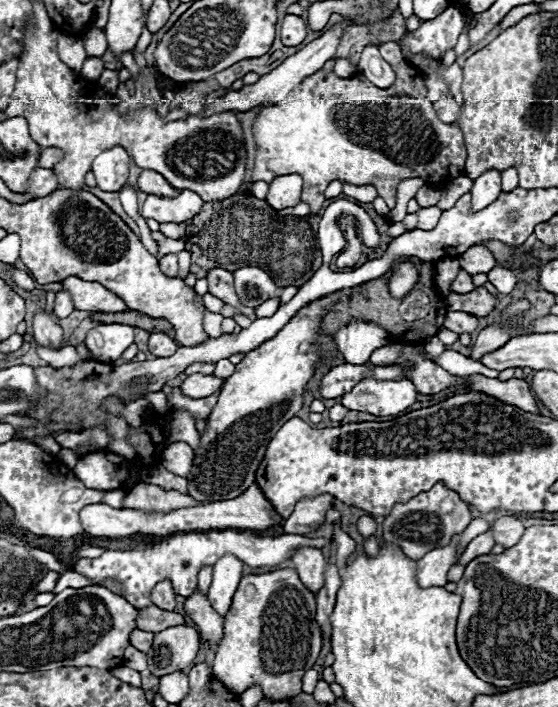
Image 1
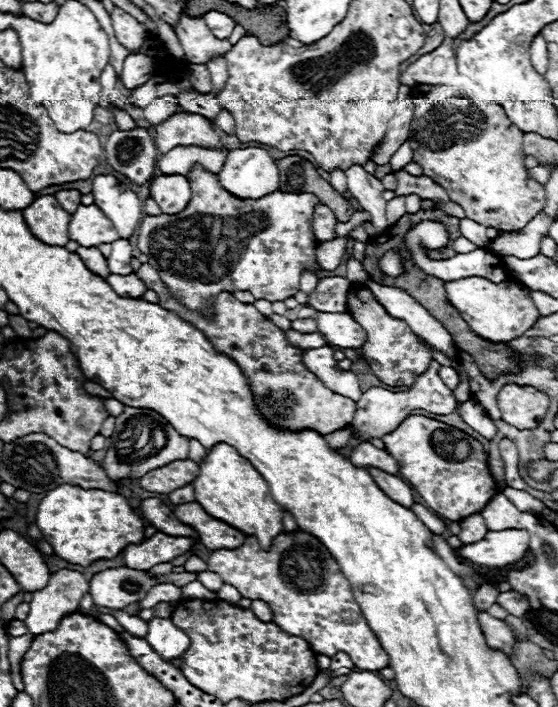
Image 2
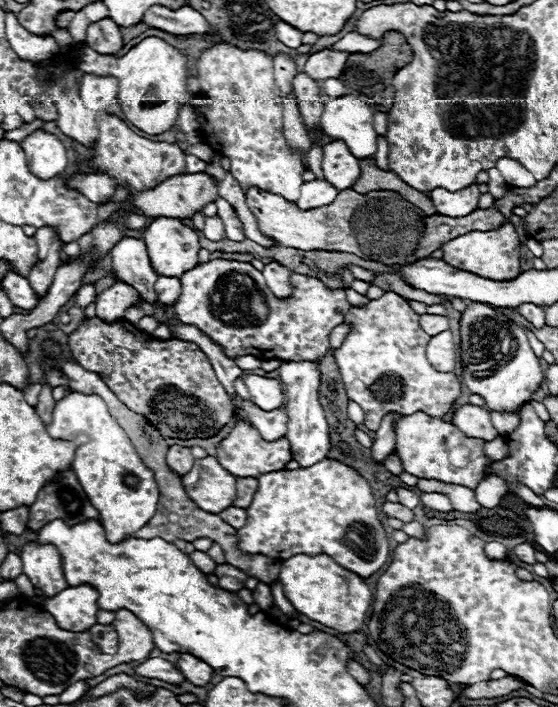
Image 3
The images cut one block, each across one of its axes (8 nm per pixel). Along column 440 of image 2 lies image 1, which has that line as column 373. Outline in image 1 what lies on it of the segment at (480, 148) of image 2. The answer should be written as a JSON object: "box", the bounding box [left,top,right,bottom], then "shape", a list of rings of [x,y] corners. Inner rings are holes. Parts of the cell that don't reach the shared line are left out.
{"box":[254,42,466,218],"shape":[[[384,42],[378,48],[396,72],[396,82],[390,88],[360,88],[360,78],[348,82],[334,76],[334,72],[326,76],[320,70],[308,76],[286,100],[268,104],[254,120],[254,182],[264,180],[270,184],[276,176],[300,174],[304,178],[302,202],[310,206],[308,218],[318,214],[325,201],[324,190],[332,180],[356,186],[370,184],[392,210],[400,180],[420,176],[428,184],[444,188],[464,174],[466,148],[460,128],[438,120],[428,102],[420,70],[404,58],[396,42]],[[332,78],[338,78],[334,80],[334,94]]]}

